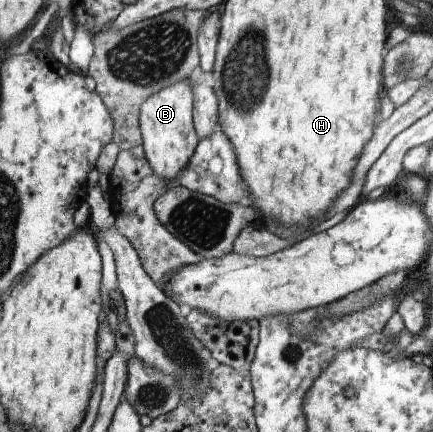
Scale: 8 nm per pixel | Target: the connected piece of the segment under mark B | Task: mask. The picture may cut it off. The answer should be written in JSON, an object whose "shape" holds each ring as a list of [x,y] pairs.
{"shape":[[[189,79],[177,82],[173,86],[163,88],[161,92],[149,96],[140,108],[140,132],[146,160],[151,170],[174,183],[179,172],[189,164],[193,152],[196,152],[199,138],[194,128],[193,118],[193,86]]]}

